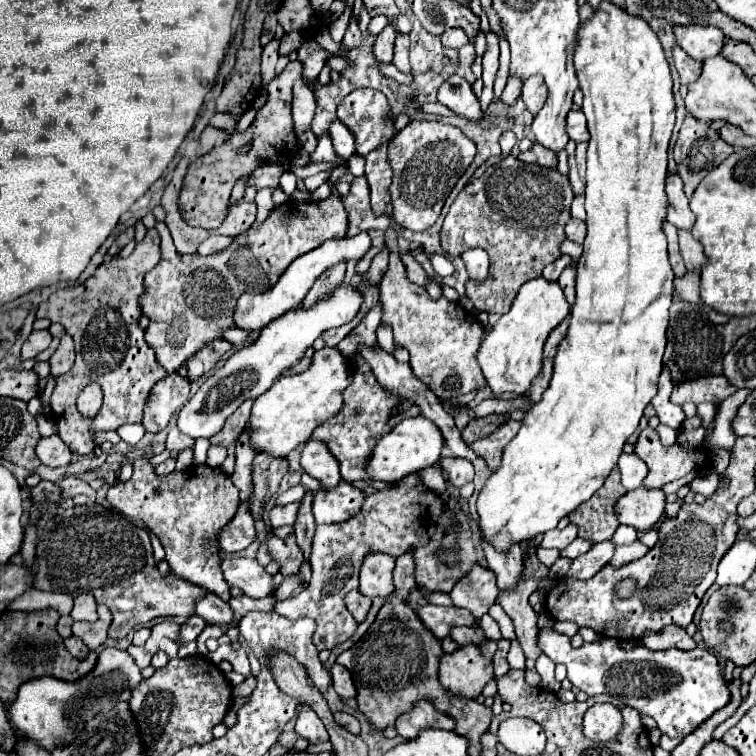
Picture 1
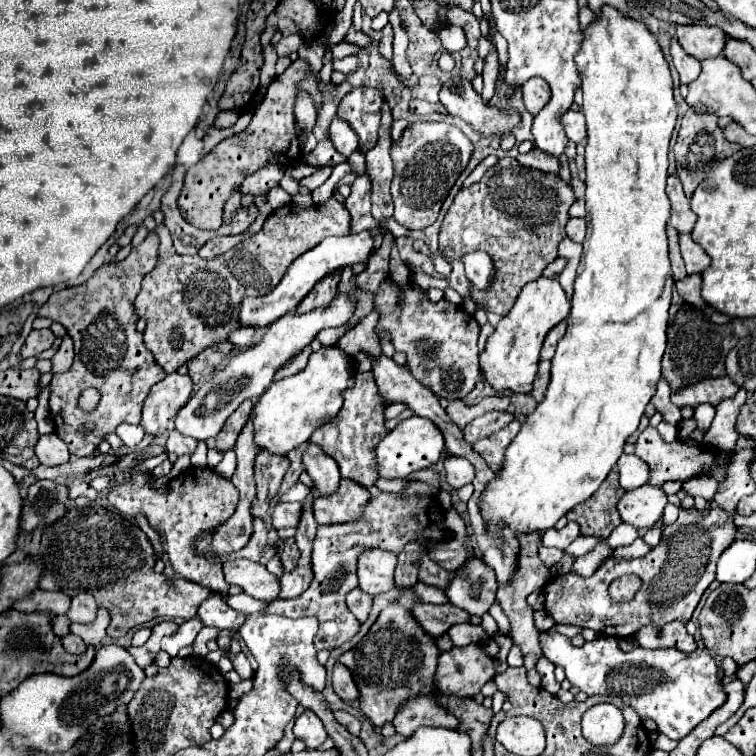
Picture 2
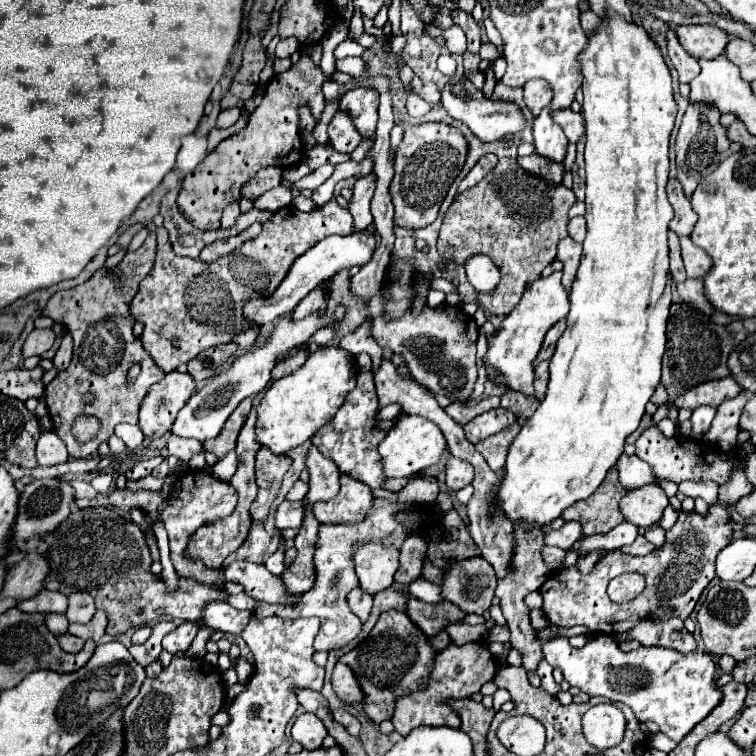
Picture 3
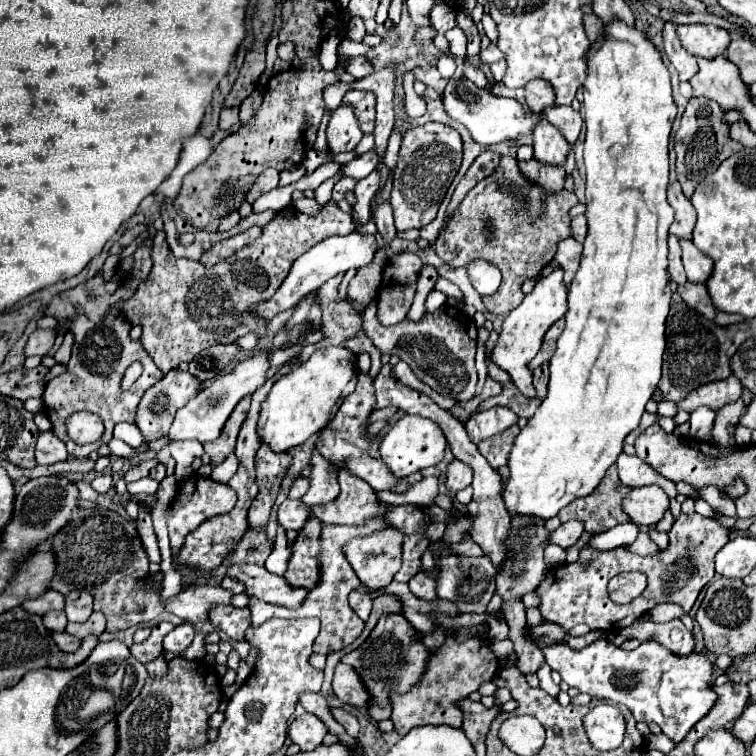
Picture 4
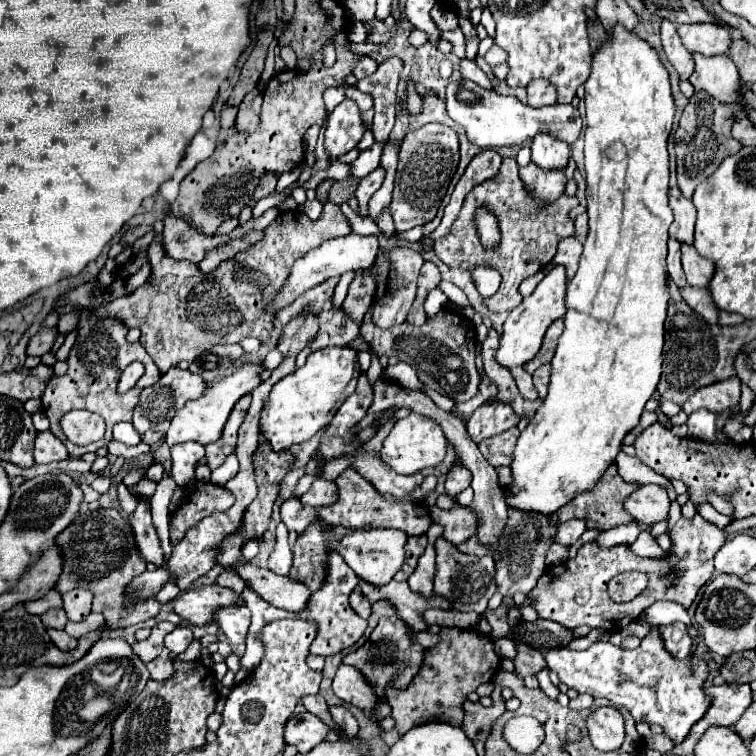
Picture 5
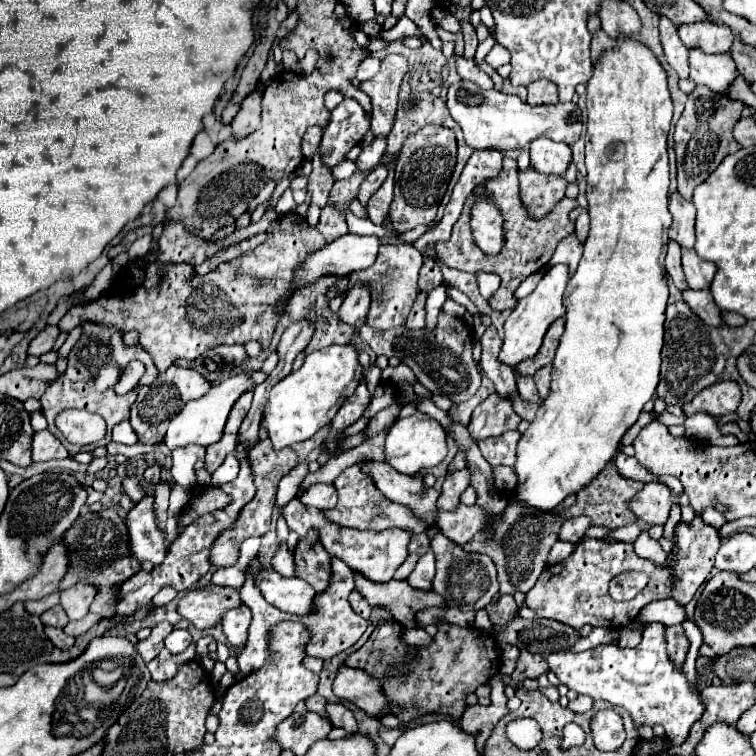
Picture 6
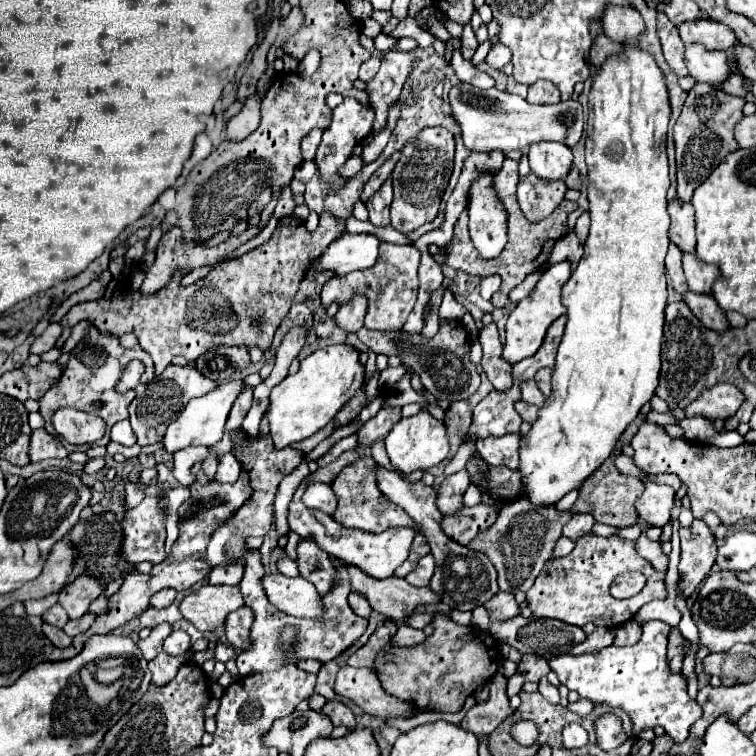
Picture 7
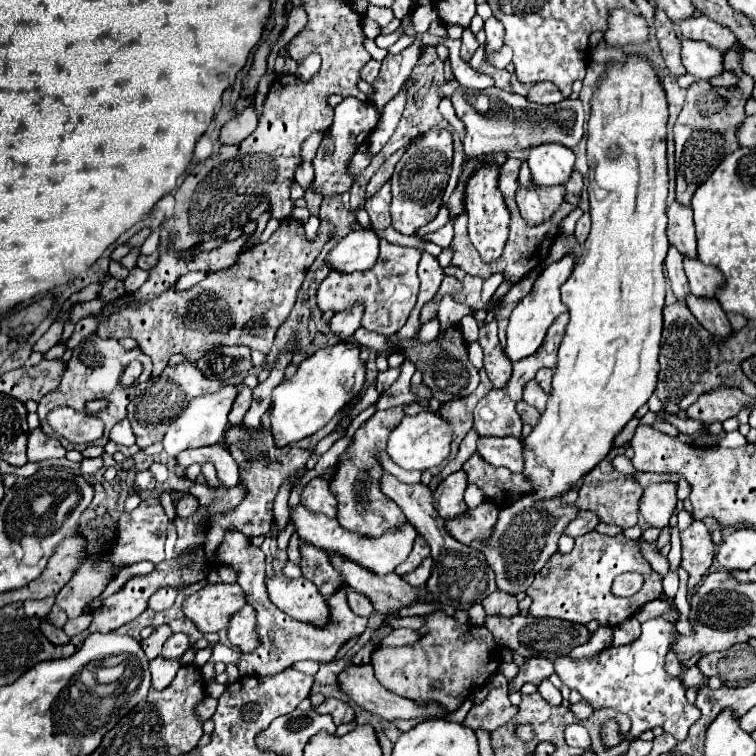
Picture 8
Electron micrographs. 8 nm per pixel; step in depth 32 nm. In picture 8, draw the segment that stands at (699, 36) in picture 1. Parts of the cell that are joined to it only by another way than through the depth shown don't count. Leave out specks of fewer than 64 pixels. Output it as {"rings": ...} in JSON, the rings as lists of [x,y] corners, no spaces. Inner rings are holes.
{"rings":[[[696,14],[696,16],[692,16],[692,20],[682,20],[678,26],[680,26],[680,34],[684,38],[704,40],[722,52],[732,48],[738,42],[730,28],[726,28],[714,20],[708,20],[708,16],[704,16],[704,14]]]}

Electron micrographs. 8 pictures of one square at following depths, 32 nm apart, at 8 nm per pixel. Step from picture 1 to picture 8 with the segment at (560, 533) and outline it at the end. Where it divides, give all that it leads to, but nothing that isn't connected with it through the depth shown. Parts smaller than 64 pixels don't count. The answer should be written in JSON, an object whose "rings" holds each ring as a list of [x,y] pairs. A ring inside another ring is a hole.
{"rings":[[[584,510],[584,512],[580,512],[580,514],[572,520],[572,524],[568,524],[568,528],[566,528],[564,532],[570,534],[572,538],[578,538],[578,536],[584,536],[584,534],[596,530],[598,524],[600,524],[600,518],[596,516],[596,512]]]}

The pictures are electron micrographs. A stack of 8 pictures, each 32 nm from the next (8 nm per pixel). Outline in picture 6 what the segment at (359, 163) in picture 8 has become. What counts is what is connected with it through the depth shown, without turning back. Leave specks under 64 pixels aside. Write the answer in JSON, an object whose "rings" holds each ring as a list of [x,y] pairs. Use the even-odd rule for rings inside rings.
{"rings":[[[344,160],[342,164],[333,168],[331,175],[338,180],[344,180],[344,178],[350,178],[354,172],[356,172],[356,160]]]}

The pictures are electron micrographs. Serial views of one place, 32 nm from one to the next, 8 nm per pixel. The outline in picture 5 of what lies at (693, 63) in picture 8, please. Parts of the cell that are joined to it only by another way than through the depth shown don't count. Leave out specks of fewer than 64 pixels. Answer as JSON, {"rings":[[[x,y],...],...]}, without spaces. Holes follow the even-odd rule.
{"rings":[[[694,52],[692,60],[694,72],[690,76],[690,82],[696,90],[706,90],[710,96],[726,104],[742,102],[738,98],[738,68],[728,54],[700,56]]]}

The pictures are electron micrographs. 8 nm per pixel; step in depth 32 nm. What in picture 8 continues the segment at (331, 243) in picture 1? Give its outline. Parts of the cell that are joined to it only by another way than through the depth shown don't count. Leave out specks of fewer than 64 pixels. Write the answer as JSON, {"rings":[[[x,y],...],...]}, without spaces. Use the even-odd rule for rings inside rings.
{"rings":[[[354,230],[346,234],[328,254],[328,262],[334,270],[356,272],[368,270],[378,260],[380,238],[374,230]]]}

